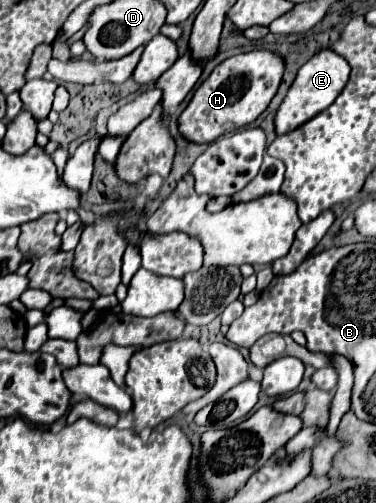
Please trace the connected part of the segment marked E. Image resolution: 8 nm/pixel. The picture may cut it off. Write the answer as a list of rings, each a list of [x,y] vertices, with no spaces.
[[[322,50],[318,54],[314,54],[300,70],[298,76],[294,80],[294,84],[290,86],[286,98],[282,100],[276,116],[274,116],[274,126],[276,126],[276,136],[288,134],[296,128],[300,128],[302,124],[306,124],[310,118],[314,118],[318,112],[326,110],[336,96],[342,92],[342,88],[348,82],[348,74],[350,74],[350,66],[348,62],[338,56],[336,52],[330,50]]]

